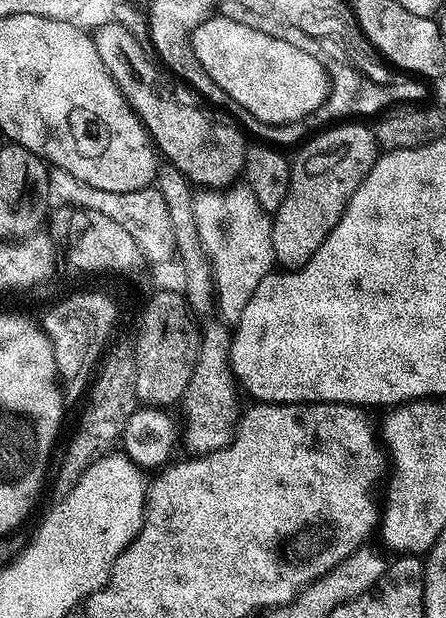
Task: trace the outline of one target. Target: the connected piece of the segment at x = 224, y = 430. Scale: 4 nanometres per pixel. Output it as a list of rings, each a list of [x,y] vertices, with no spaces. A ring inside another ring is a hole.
[[[204,338],[199,350],[199,360],[195,363],[187,391],[181,400],[181,408],[183,407],[191,422],[191,428],[187,431],[187,447],[191,450],[188,452],[206,455],[208,451],[231,442],[241,414],[238,394],[240,392],[231,373],[228,344],[219,339]]]

